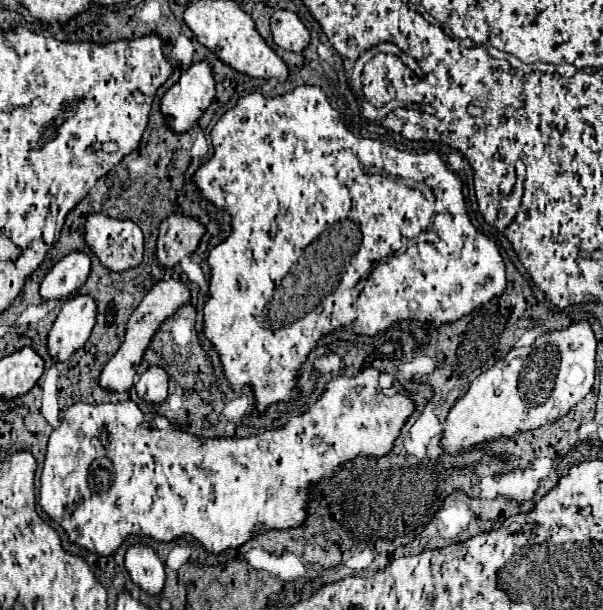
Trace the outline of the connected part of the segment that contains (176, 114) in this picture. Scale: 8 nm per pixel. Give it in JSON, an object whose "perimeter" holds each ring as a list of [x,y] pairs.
{"perimeter":[[[206,61],[194,63],[190,65],[180,79],[164,93],[164,97],[160,99],[160,111],[166,117],[168,129],[172,129],[174,133],[186,133],[198,119],[200,115],[208,109],[208,105],[214,99],[214,79],[212,79],[212,69]]]}

